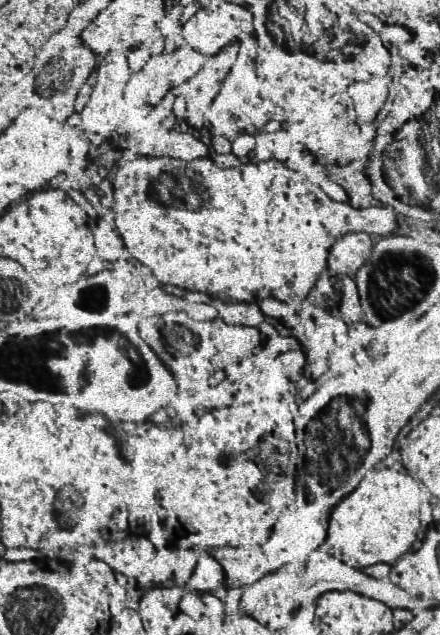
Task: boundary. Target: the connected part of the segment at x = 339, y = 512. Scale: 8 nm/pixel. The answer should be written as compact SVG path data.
M380 468L368 470L360 486L350 492L332 512L326 546L330 554L352 568L366 568L378 562L394 564L416 542L420 522L422 486L408 474Z

